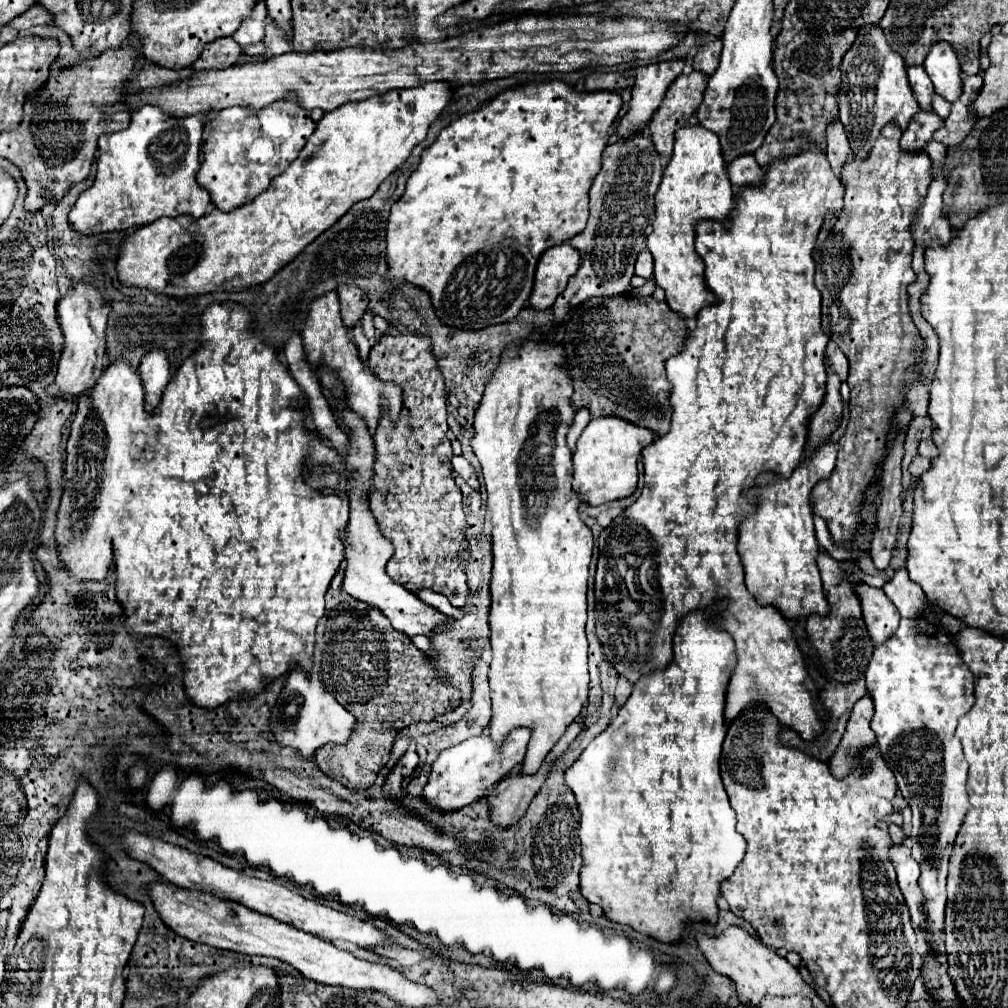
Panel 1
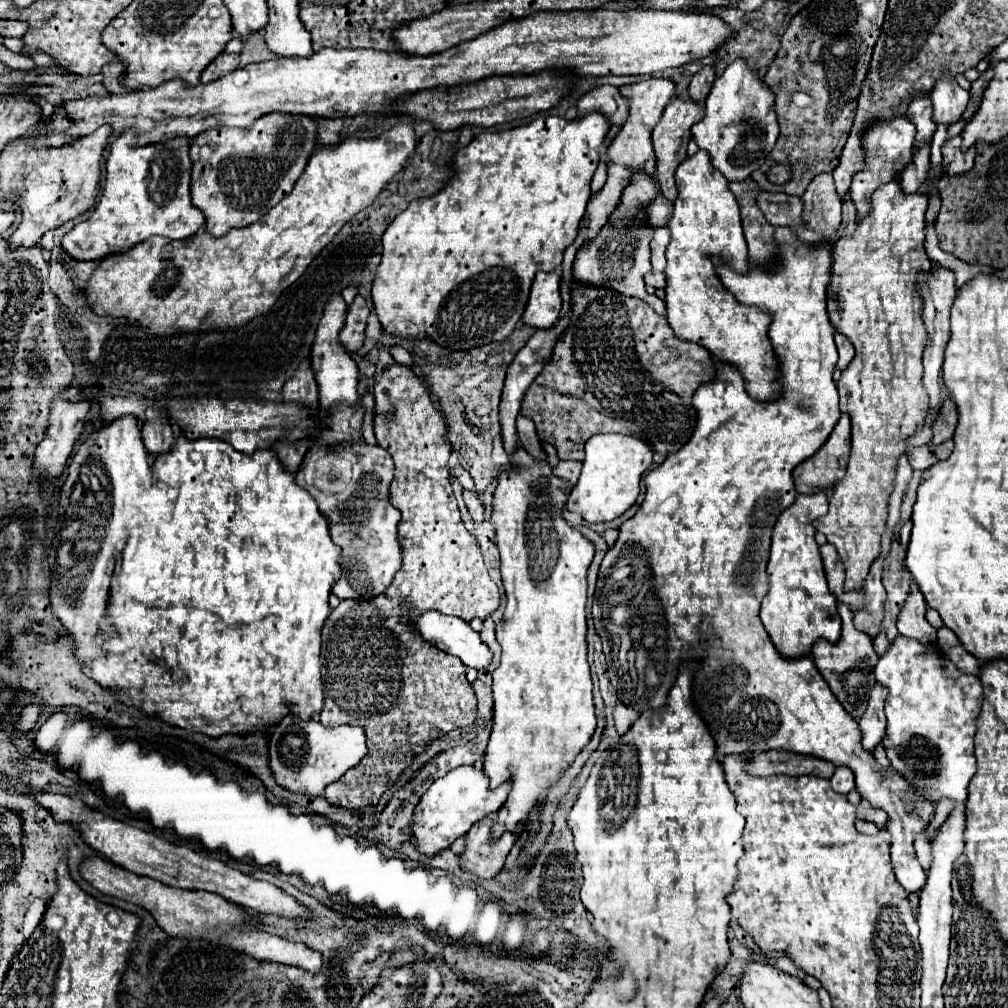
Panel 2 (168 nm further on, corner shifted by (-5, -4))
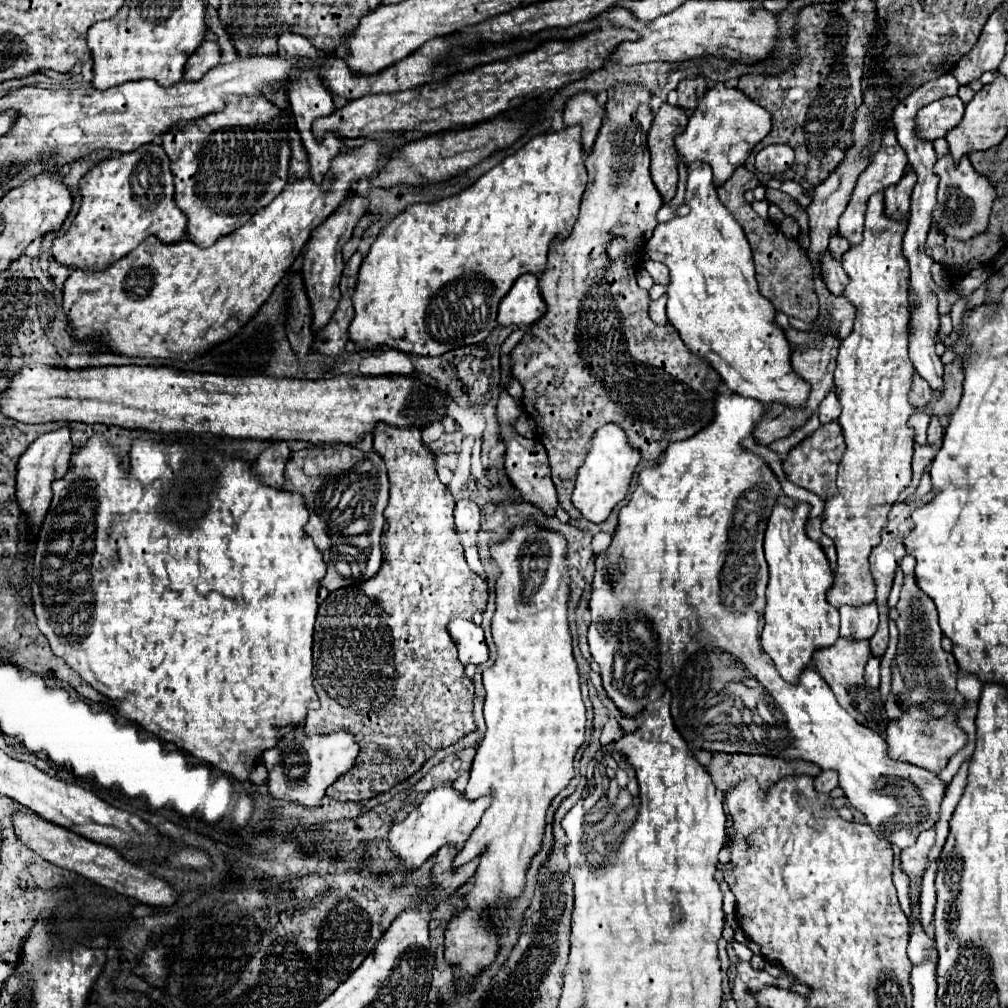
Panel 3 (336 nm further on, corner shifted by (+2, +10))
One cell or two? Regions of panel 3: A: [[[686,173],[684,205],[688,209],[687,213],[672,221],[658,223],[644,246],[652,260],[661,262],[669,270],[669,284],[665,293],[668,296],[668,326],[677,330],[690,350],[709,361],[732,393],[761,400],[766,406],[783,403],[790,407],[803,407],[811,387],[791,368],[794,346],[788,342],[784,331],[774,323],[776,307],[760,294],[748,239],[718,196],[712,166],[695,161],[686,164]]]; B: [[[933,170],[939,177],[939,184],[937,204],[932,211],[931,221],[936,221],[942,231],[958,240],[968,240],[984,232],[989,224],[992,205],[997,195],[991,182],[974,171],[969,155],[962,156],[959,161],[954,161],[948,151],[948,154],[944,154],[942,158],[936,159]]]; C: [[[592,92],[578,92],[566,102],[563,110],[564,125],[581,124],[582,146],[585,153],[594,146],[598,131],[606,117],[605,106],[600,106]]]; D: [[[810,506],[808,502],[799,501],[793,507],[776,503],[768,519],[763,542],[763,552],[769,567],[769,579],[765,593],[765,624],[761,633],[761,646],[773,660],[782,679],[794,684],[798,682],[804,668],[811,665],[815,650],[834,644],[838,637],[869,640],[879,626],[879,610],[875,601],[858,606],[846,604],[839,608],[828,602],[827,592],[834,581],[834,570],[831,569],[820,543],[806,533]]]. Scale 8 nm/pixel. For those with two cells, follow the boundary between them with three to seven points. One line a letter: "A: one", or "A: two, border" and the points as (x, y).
A: one
B: one
C: one
D: two, border (839, 608), (840, 622), (840, 636)

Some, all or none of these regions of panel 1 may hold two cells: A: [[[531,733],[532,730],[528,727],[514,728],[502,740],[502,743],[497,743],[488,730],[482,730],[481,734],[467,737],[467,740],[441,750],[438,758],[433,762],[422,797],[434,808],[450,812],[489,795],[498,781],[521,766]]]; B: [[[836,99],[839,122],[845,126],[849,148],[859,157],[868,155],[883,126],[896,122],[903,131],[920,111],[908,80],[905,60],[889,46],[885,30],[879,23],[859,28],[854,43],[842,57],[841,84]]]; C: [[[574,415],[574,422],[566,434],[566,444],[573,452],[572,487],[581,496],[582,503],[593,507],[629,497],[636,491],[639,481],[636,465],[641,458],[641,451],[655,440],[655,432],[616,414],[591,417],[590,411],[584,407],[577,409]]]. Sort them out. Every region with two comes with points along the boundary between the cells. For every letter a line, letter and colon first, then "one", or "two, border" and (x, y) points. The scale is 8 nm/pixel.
A: one
B: one
C: two, border (591, 417), (579, 434), (573, 451)

